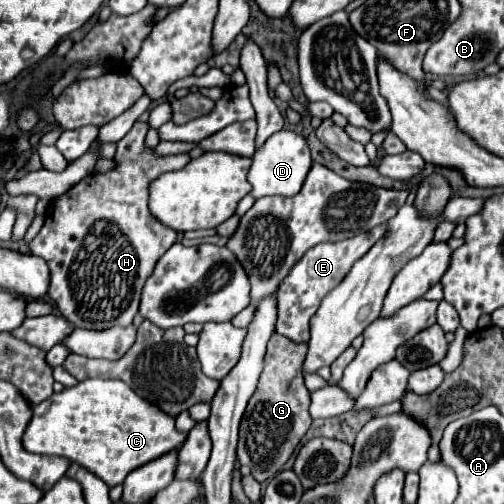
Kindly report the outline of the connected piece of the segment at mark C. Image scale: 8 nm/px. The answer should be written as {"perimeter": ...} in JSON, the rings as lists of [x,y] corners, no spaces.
{"perimeter":[[[86,379],[72,389],[64,389],[62,393],[54,393],[42,405],[34,405],[34,417],[24,433],[24,449],[30,453],[40,455],[60,455],[74,463],[80,463],[90,473],[100,477],[108,487],[122,485],[126,475],[170,451],[178,451],[184,441],[186,433],[178,431],[174,425],[172,415],[164,413],[156,405],[138,397],[124,381],[118,379]]]}

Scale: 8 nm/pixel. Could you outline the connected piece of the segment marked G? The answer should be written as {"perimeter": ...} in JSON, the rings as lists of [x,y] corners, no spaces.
{"perimeter":[[[270,337],[266,351],[266,365],[258,381],[258,389],[246,407],[246,413],[240,423],[240,441],[238,441],[238,463],[250,469],[250,475],[264,483],[276,473],[282,471],[284,463],[294,453],[300,439],[306,435],[312,419],[308,415],[310,393],[302,379],[302,365],[306,359],[306,345],[294,345],[286,337]]]}

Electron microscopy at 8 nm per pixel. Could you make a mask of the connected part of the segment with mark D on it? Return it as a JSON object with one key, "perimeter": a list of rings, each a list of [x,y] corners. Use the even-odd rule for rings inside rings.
{"perimeter":[[[278,131],[274,133],[264,145],[262,149],[258,149],[252,157],[252,167],[248,171],[248,181],[252,185],[250,195],[260,199],[266,195],[284,195],[284,197],[292,197],[302,189],[302,183],[308,175],[312,167],[312,157],[310,157],[310,149],[306,145],[306,139],[294,131]]]}

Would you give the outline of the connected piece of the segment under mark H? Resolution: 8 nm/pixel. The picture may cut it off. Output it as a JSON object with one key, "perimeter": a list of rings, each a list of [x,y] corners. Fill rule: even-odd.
{"perimeter":[[[136,121],[130,133],[126,133],[118,141],[116,151],[116,169],[104,175],[90,175],[76,187],[71,187],[66,195],[54,199],[54,211],[52,203],[48,209],[46,225],[40,229],[40,233],[30,241],[32,255],[42,257],[50,267],[50,287],[48,297],[56,301],[56,307],[60,313],[74,325],[82,329],[108,329],[114,325],[130,325],[134,315],[138,313],[140,305],[140,293],[146,283],[146,279],[152,275],[156,261],[176,243],[176,231],[162,225],[148,209],[148,189],[150,183],[168,171],[182,169],[190,157],[186,155],[170,155],[170,157],[156,157],[150,149],[144,149],[144,135],[148,131],[148,123]],[[84,191],[94,191],[94,199],[86,209],[72,207],[76,205],[76,199]]]}

